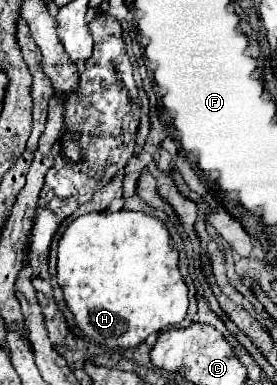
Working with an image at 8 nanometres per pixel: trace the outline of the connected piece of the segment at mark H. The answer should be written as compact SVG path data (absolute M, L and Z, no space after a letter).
M126 209L116 211L116 213L98 211L98 213L84 213L76 221L72 221L70 227L64 231L64 235L60 239L60 245L58 245L58 285L64 291L66 305L74 313L74 319L76 319L78 327L82 329L82 333L90 341L106 345L110 349L114 349L114 347L124 347L124 349L126 347L136 347L136 345L144 343L148 335L158 333L162 329L168 329L168 327L180 323L186 317L186 311L188 311L188 287L186 287L186 283L184 283L184 279L180 275L180 269L178 269L178 251L172 247L172 237L170 237L170 233L166 229L166 223L160 221L158 217L142 213L142 211L126 211Z

